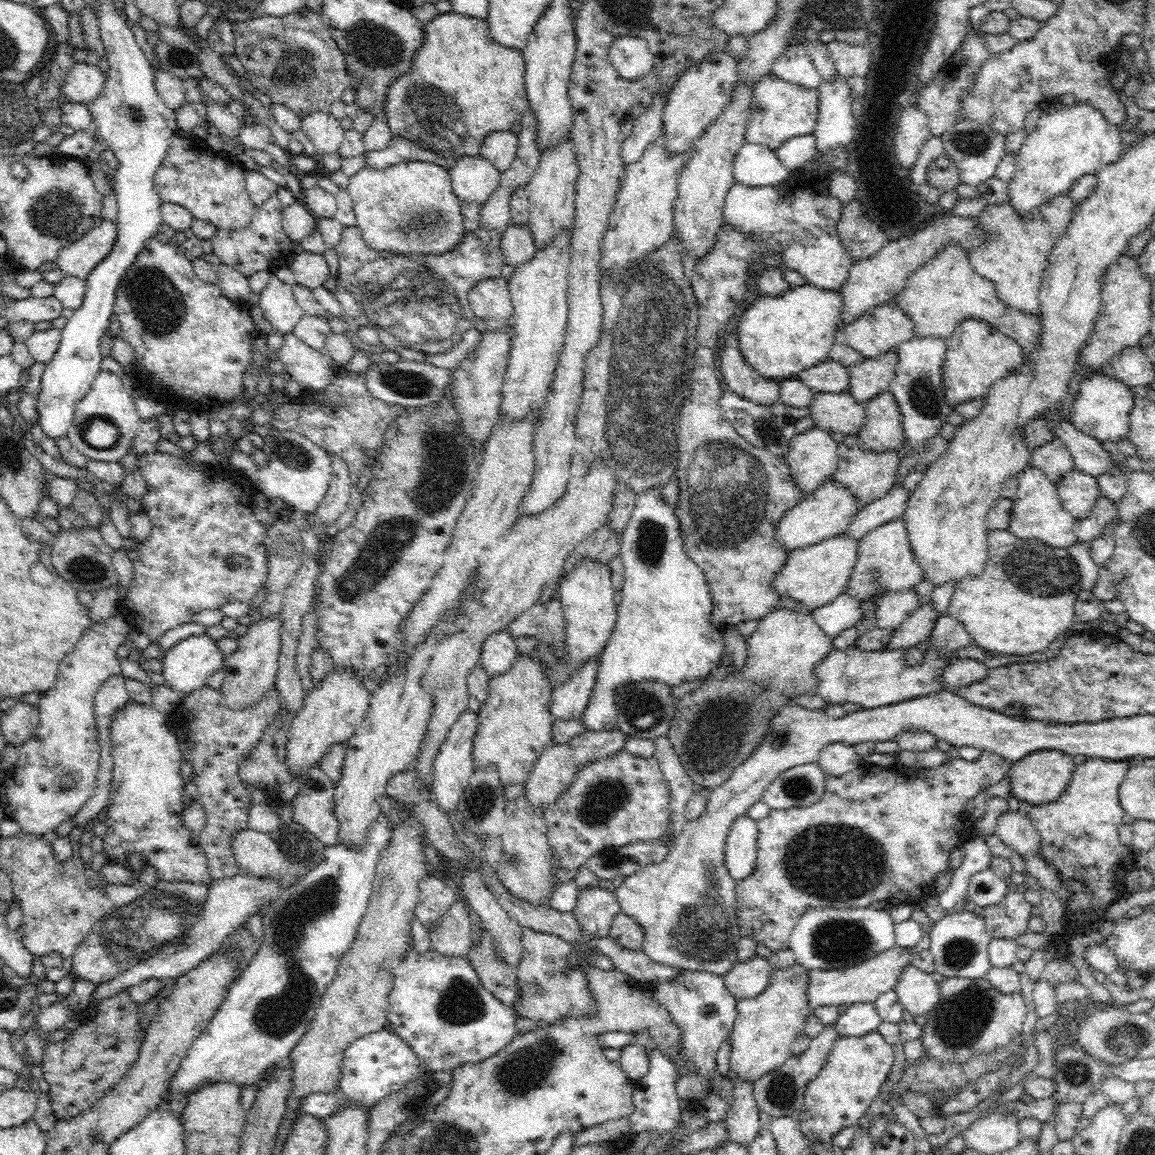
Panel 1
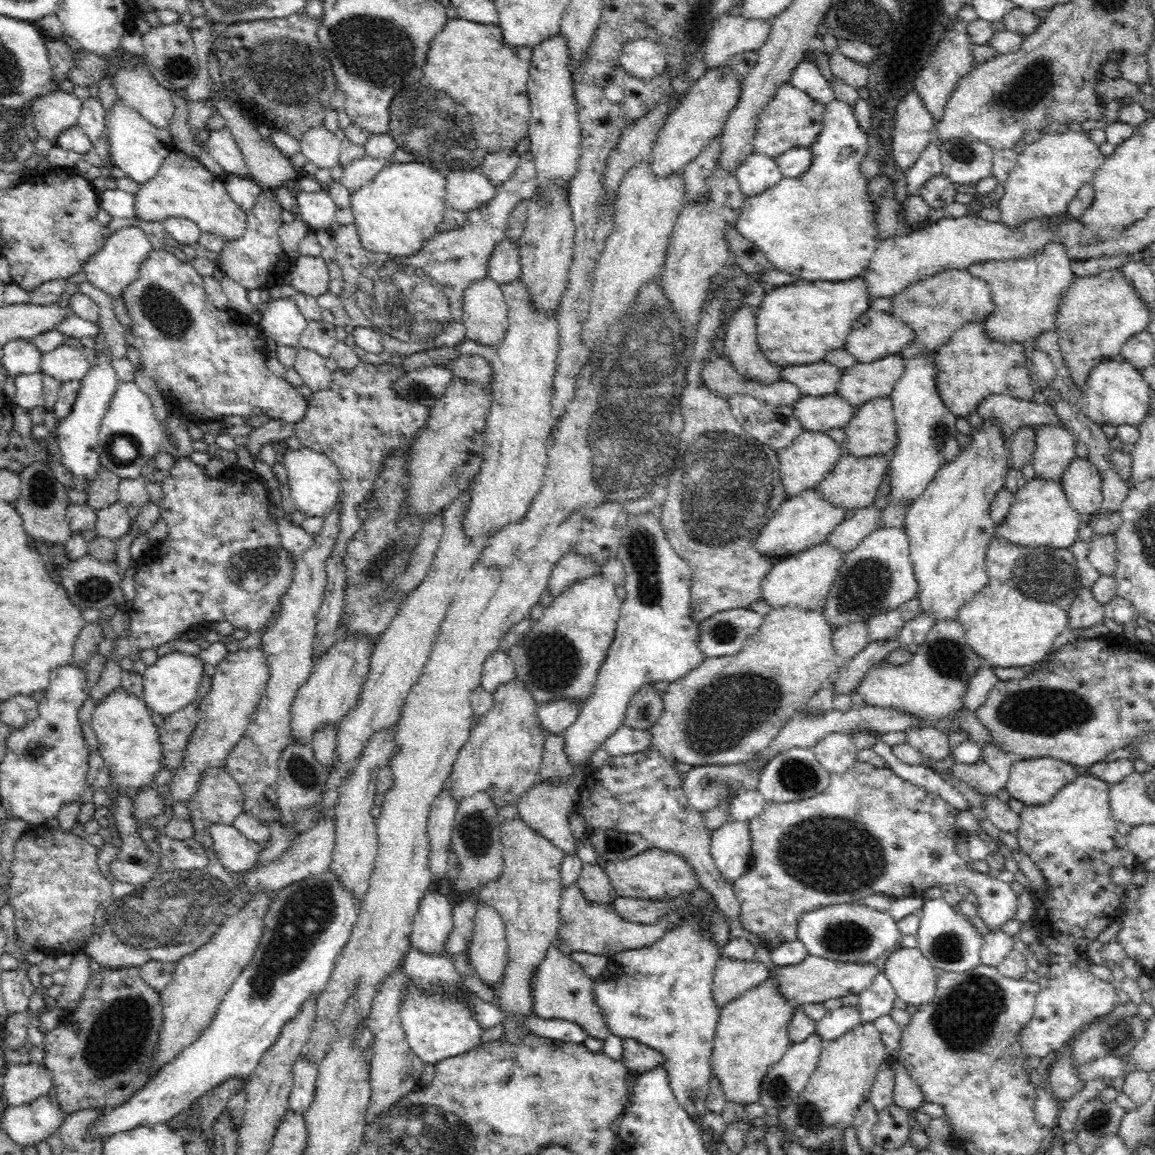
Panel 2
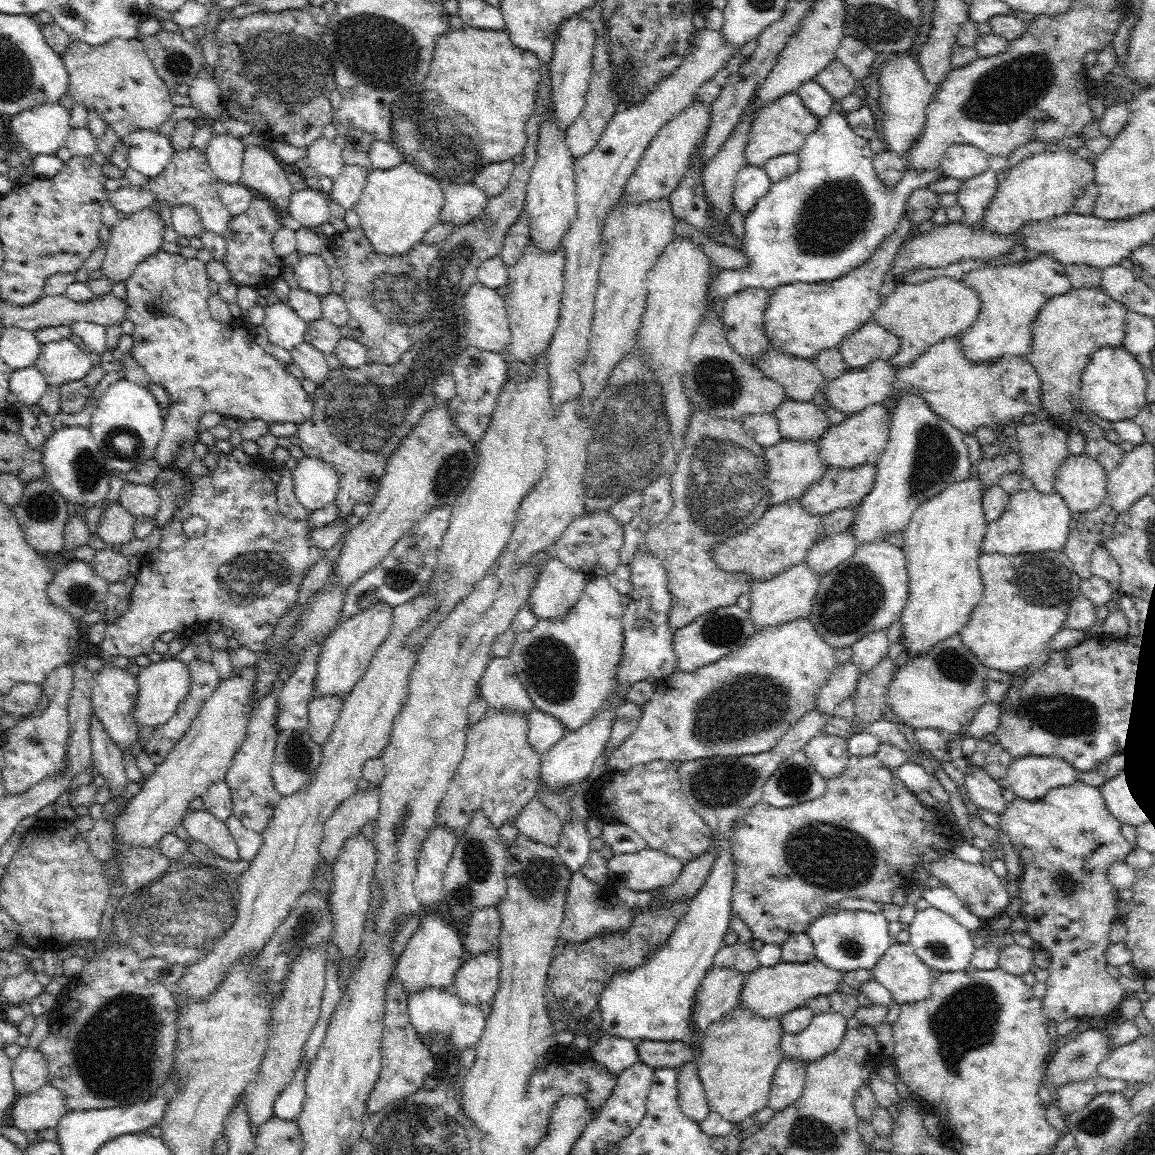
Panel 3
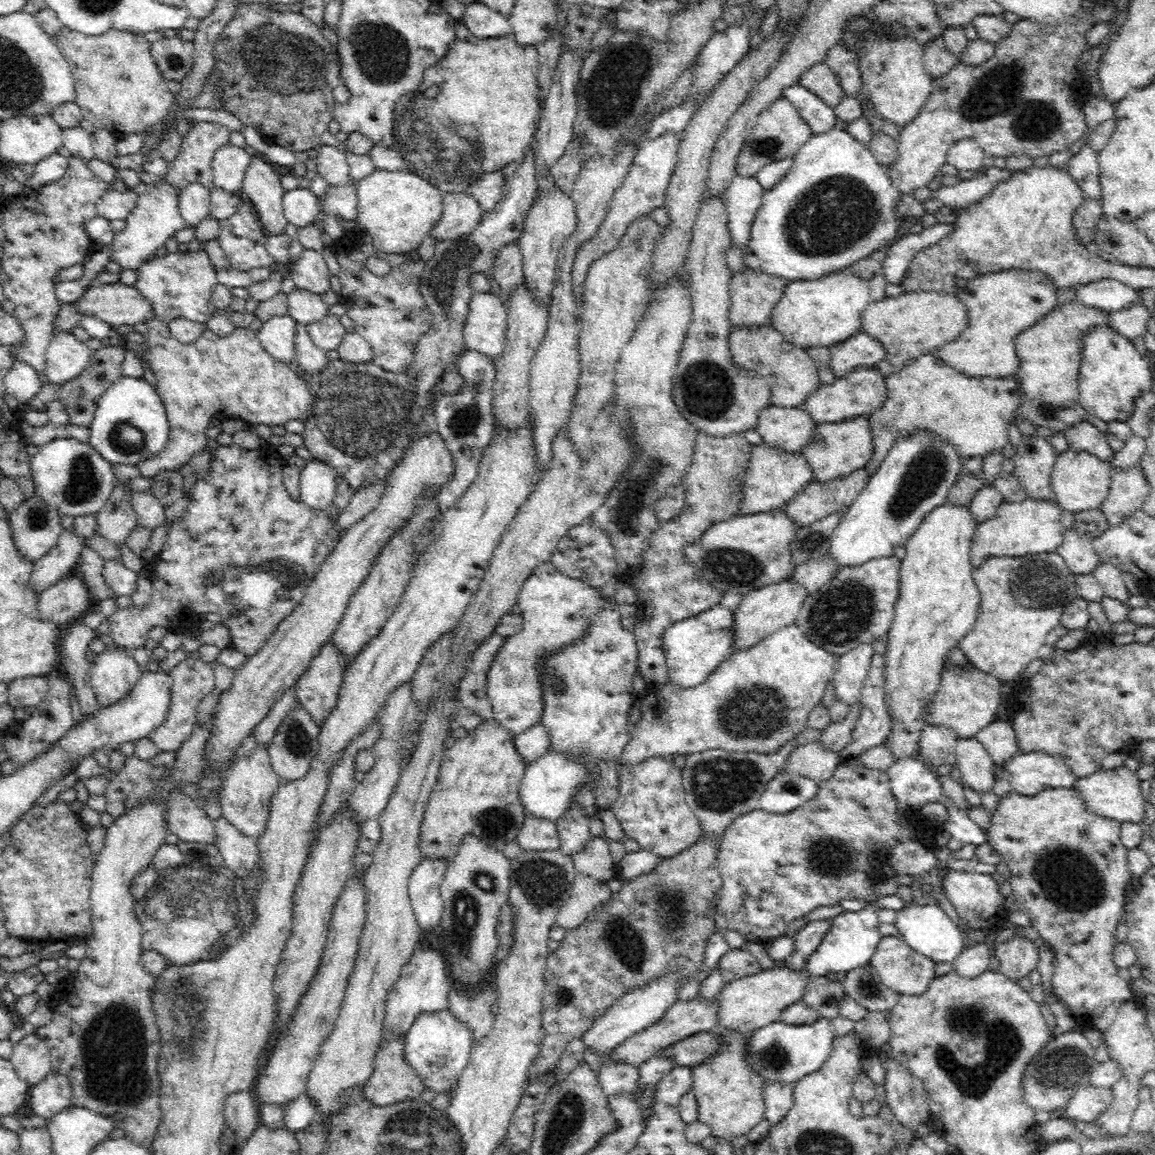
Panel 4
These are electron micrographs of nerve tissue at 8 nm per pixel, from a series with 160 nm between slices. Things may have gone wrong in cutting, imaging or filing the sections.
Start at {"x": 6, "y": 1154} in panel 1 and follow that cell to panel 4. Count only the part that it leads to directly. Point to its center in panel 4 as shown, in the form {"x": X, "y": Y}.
{"x": 55, "y": 1094}

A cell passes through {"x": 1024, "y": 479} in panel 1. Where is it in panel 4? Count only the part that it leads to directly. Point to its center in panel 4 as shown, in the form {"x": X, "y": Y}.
{"x": 1029, "y": 527}

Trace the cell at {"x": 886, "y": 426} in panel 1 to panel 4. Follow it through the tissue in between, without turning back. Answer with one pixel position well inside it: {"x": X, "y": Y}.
{"x": 838, "y": 449}

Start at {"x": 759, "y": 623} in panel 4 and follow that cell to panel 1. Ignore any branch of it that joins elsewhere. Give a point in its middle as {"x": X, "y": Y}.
{"x": 817, "y": 576}

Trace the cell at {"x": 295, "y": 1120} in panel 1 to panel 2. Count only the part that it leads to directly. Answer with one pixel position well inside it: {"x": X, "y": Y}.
{"x": 287, "y": 1149}

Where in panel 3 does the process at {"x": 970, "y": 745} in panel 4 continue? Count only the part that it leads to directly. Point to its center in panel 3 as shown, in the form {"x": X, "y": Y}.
{"x": 984, "y": 791}

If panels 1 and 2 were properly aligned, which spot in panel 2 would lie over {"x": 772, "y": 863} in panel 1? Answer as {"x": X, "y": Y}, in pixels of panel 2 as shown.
{"x": 772, "y": 850}

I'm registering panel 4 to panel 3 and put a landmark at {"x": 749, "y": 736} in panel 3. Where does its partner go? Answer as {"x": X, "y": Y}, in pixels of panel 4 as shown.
{"x": 749, "y": 736}

